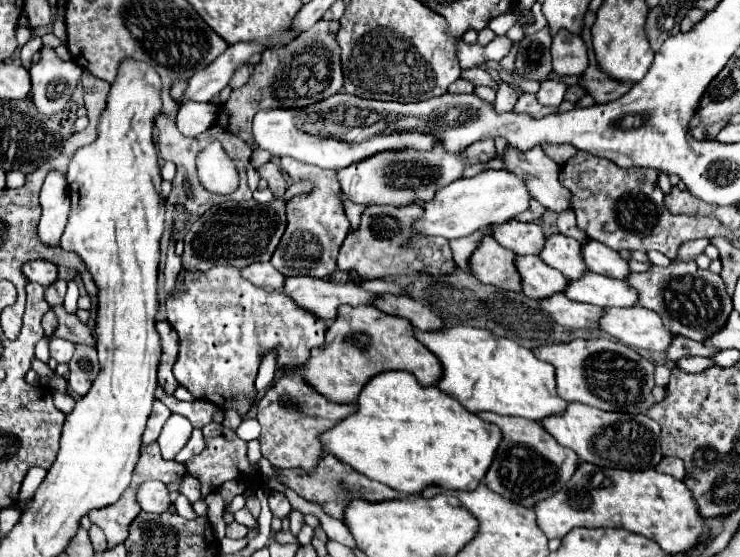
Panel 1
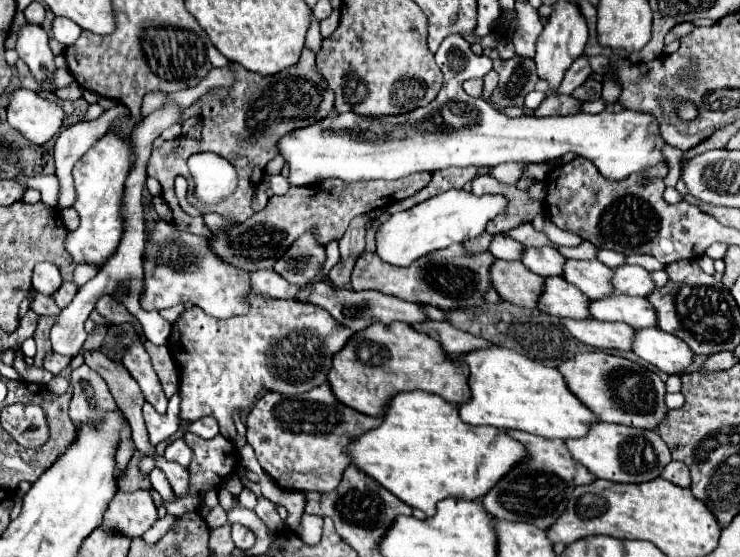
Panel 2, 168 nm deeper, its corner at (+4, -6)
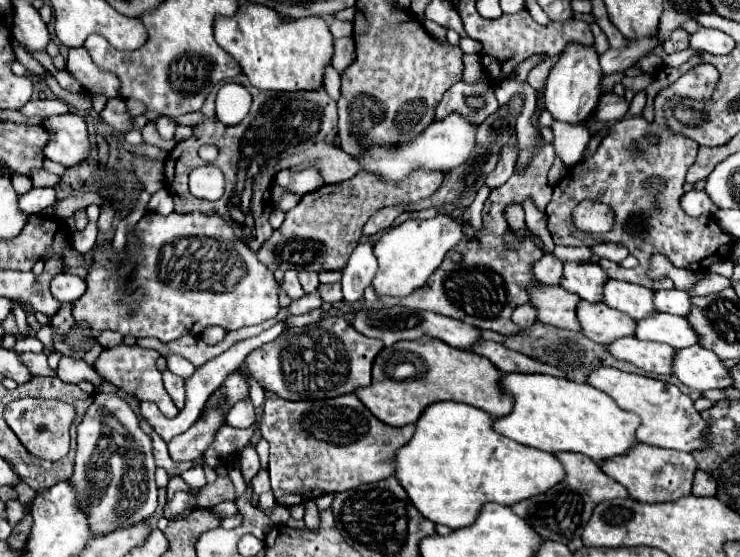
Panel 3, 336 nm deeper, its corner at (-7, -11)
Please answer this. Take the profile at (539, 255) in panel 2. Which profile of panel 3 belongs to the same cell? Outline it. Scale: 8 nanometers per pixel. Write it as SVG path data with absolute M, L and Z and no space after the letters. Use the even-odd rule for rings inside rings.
M566 261L560 285L570 293L580 295L582 299L602 301L602 285L606 283L606 279L608 275L596 263Z

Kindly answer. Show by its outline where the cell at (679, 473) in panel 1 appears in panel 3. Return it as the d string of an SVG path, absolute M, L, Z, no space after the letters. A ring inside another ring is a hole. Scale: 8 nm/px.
M696 471L694 483L692 483L692 493L698 497L712 497L716 495L716 479L704 471Z

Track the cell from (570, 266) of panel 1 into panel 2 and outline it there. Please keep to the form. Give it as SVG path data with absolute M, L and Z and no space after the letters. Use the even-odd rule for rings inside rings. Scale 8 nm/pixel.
M567 260L565 280L577 286L591 300L617 294L613 286L613 270L599 260Z

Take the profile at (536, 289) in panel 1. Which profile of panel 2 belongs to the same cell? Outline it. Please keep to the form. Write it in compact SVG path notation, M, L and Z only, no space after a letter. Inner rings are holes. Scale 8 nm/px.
M547 278L545 294L541 294L539 308L557 318L589 320L589 298L579 288L563 278Z

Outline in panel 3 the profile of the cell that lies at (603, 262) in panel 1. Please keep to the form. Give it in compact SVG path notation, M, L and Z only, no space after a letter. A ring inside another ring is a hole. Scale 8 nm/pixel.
M680 289L654 291L654 303L656 303L658 311L682 315L682 317L686 317L690 311L690 295Z

